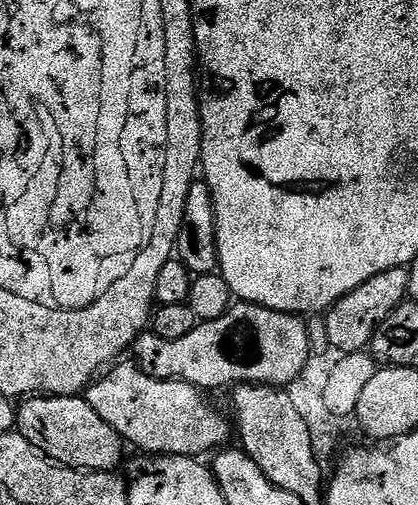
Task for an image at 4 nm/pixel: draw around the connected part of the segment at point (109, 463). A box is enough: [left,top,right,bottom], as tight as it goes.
[16,393,124,472]

